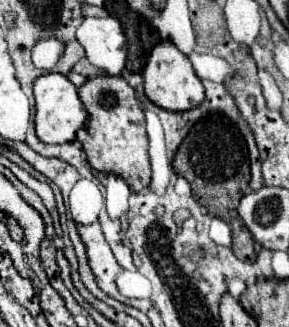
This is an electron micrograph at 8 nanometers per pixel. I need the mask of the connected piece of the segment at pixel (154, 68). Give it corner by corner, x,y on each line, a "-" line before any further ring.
162,41
152,49
144,67
144,93
152,103
168,111
188,111
204,101
202,81
196,77
188,55
178,51
172,41

